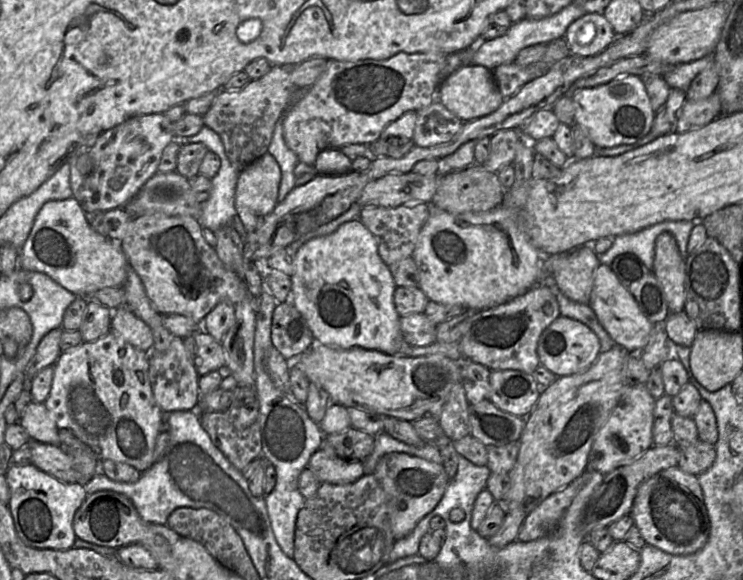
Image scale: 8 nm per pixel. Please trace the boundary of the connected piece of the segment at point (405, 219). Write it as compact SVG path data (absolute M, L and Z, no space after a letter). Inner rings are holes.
M426 203L404 204L398 207L362 207L359 219L374 236L378 253L389 267L408 257L412 257L419 233L430 216L431 207Z

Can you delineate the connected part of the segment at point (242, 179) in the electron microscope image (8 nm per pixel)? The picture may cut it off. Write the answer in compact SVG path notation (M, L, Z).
M267 152L239 173L235 208L247 235L255 232L278 204L280 182L280 167Z

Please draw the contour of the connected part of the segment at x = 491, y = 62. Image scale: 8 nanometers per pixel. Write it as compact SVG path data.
M570 4L554 15L542 19L525 18L519 22L512 22L507 32L497 38L480 41L473 50L471 65L479 65L493 71L503 63L510 63L515 60L519 52L529 46L539 43L549 43L552 40L563 38L568 26L584 16L586 11L575 4Z

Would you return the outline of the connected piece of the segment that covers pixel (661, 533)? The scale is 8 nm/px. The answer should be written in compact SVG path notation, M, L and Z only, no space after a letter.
M678 466L663 470L642 482L629 515L646 544L671 555L696 553L709 538L710 521L698 476L686 473Z

